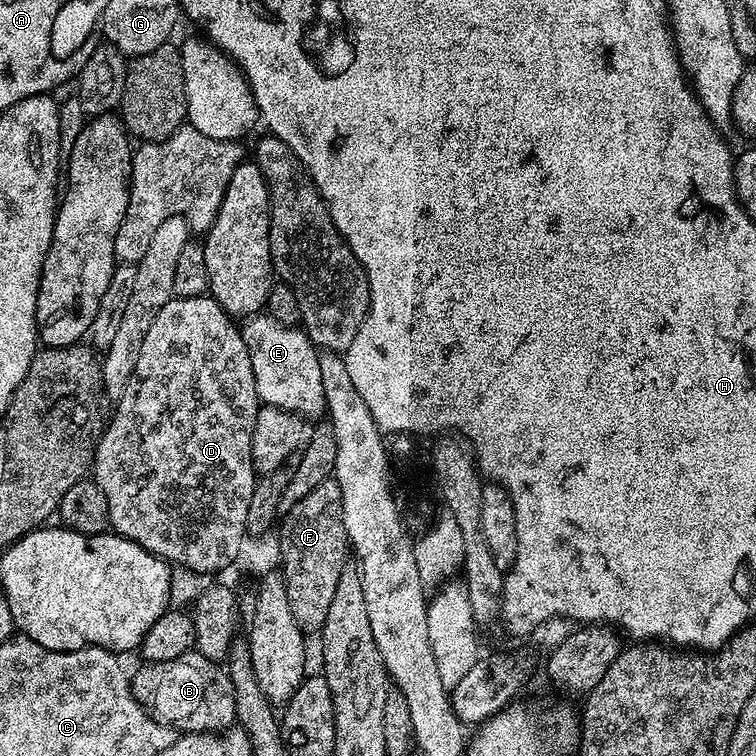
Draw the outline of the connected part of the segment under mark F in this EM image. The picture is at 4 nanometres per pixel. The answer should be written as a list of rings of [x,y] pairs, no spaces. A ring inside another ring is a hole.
[[[335,479],[316,486],[310,494],[287,509],[284,516],[278,537],[280,573],[284,577],[286,598],[300,630],[306,634],[317,633],[324,627],[338,577],[348,562],[346,554],[350,550],[348,532],[342,521],[342,492]]]

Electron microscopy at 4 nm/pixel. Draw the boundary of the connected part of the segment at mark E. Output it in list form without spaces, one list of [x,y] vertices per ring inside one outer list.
[[[257,314],[243,325],[242,331],[246,350],[250,350],[250,366],[254,366],[254,386],[260,395],[261,405],[278,406],[282,410],[290,410],[301,417],[316,416],[325,411],[322,394],[322,370],[318,370],[320,352],[313,344],[307,332],[299,327],[282,324],[267,314]]]

